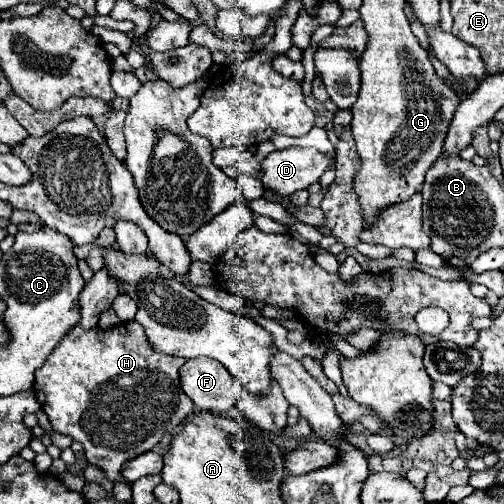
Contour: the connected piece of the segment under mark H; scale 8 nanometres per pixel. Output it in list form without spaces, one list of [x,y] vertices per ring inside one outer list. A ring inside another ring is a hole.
[[[135,320],[121,322],[107,330],[99,326],[89,330],[75,326],[71,336],[67,336],[67,340],[63,340],[63,344],[59,344],[59,348],[55,348],[55,352],[51,352],[51,356],[35,372],[33,388],[53,430],[81,442],[87,462],[103,468],[111,482],[125,482],[119,474],[121,466],[133,456],[151,450],[163,434],[171,434],[183,422],[183,416],[193,412],[189,396],[179,386],[179,368],[183,364],[185,358],[155,352],[143,332],[143,326]]]

